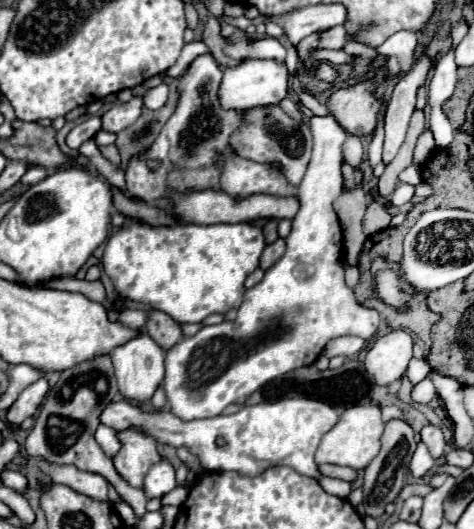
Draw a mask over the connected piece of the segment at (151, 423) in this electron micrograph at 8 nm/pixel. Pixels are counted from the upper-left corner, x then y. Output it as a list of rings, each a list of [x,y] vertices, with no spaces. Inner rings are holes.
[[[308,397],[244,405],[232,415],[216,415],[196,421],[182,421],[170,411],[142,411],[128,401],[108,403],[108,407],[104,407],[104,411],[100,413],[100,423],[116,431],[138,427],[154,435],[160,443],[168,443],[172,447],[188,447],[194,455],[198,455],[200,465],[210,473],[238,471],[244,475],[260,475],[270,467],[288,465],[306,477],[320,475],[316,469],[314,453],[322,435],[328,433],[338,423],[338,419],[340,413],[335,406]],[[218,435],[224,437],[224,447],[216,447]]]

